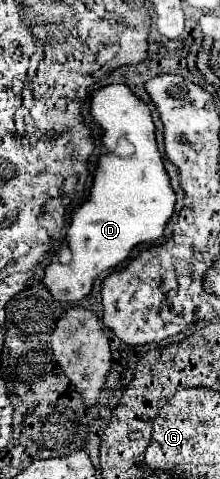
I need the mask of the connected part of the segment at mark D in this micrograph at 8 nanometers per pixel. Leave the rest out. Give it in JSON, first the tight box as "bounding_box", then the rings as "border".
{"bounding_box":[43,84,177,302],"border":[[[109,84],[93,92],[91,116],[103,128],[107,152],[99,158],[87,202],[71,216],[67,242],[73,260],[69,264],[53,260],[43,278],[53,298],[61,302],[79,302],[91,292],[95,278],[121,264],[137,244],[163,238],[177,204],[177,194],[171,188],[171,178],[155,142],[149,106],[127,84]]]}

